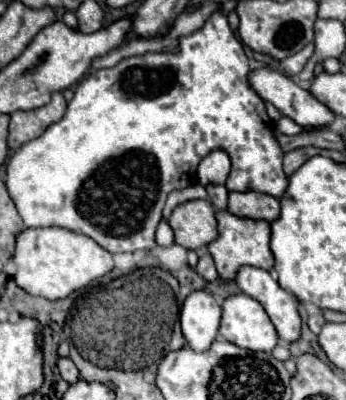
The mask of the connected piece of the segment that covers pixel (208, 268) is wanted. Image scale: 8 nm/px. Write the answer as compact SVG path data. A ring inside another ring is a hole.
M203 252L203 254L199 256L199 262L197 262L195 270L197 270L199 276L203 276L207 282L213 282L213 280L219 278L217 268L215 268L215 262L213 262L213 256L211 256L209 252Z

